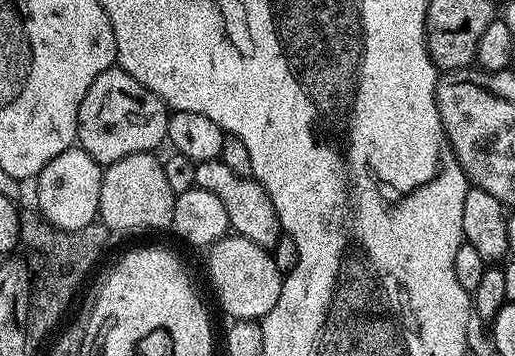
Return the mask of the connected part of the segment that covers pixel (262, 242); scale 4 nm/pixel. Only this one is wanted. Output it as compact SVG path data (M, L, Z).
M220 159L216 161L198 161L195 167L195 186L203 191L211 191L223 203L227 211L230 230L243 239L251 239L259 247L272 251L282 235L281 224L273 210L267 191L253 177L240 177Z

